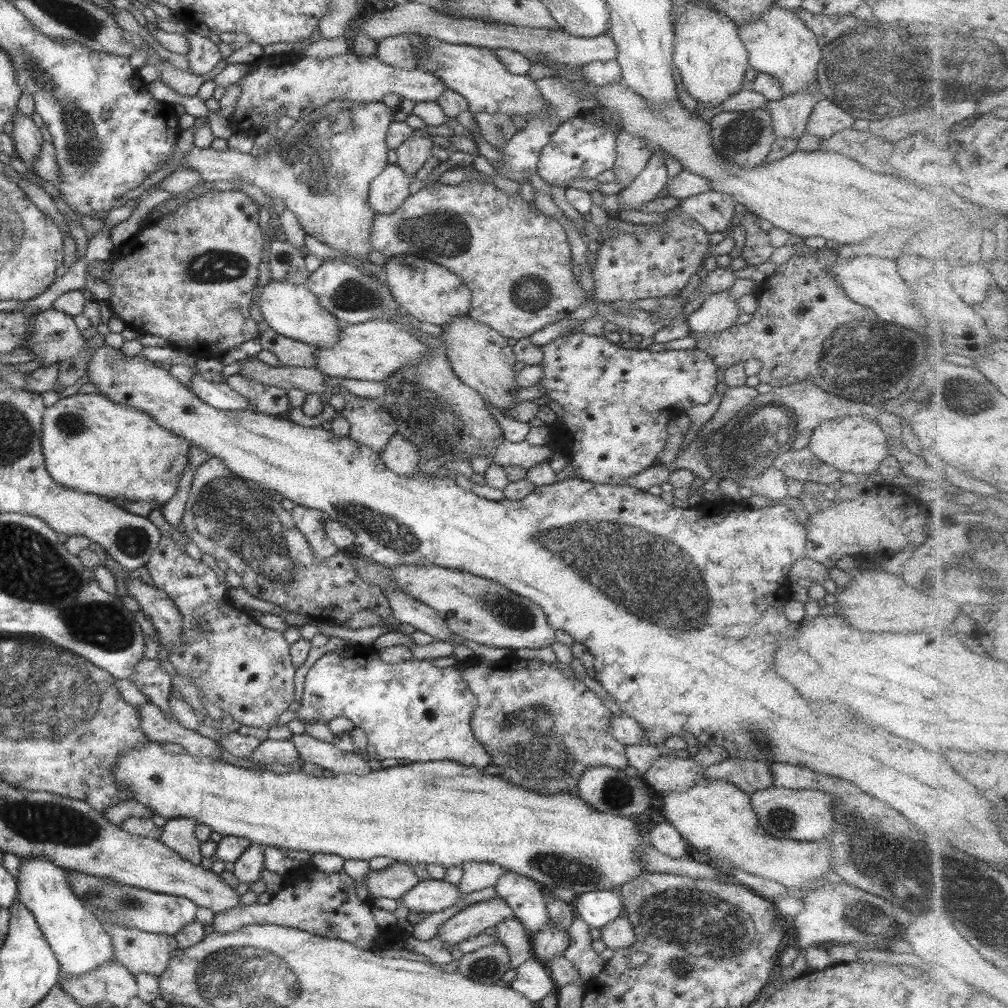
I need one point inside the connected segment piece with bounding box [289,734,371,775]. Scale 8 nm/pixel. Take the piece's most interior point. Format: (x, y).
(325, 754)

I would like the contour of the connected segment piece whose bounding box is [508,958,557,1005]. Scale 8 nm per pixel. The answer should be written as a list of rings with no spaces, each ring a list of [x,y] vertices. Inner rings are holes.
[[[534,958],[524,962],[523,965],[516,970],[516,973],[518,974],[514,981],[508,986],[520,992],[533,1004],[538,1005],[540,1001],[557,988],[544,963]]]

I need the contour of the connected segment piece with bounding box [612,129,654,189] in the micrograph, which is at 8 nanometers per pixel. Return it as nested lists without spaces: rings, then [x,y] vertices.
[[[624,129],[618,133],[616,152],[617,157],[612,170],[615,174],[614,181],[620,183],[622,189],[634,181],[654,155],[654,152],[644,143],[644,139]]]

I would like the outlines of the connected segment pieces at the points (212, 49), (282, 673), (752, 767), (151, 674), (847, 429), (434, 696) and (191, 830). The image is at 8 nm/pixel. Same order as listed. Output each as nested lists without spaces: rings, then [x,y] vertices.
[[[188,30],[183,33],[183,36],[189,45],[188,53],[185,56],[190,70],[195,75],[208,74],[223,59],[219,46],[212,43],[208,37],[204,38],[204,36]]]
[[[170,534],[161,535],[160,542],[158,542],[158,546],[156,550],[150,556],[150,560],[146,562],[145,566],[148,568],[150,576],[152,576],[152,582],[154,582],[154,587],[156,589],[160,589],[171,599],[178,610],[180,610],[180,615],[184,618],[184,623],[182,623],[182,632],[180,633],[180,640],[182,640],[182,647],[178,647],[178,649],[172,649],[172,651],[168,652],[168,660],[174,665],[178,676],[190,676],[192,678],[192,682],[194,682],[195,686],[200,690],[202,690],[202,694],[208,698],[212,704],[218,706],[224,710],[224,712],[228,712],[230,716],[233,716],[233,719],[240,723],[241,725],[248,727],[258,727],[259,729],[267,729],[269,730],[272,726],[275,725],[277,718],[280,717],[280,714],[286,712],[288,708],[290,708],[290,703],[294,702],[294,673],[296,672],[296,667],[292,665],[292,659],[290,656],[290,646],[291,643],[287,640],[287,637],[290,635],[288,633],[268,629],[262,627],[259,623],[252,619],[249,614],[244,614],[244,610],[236,610],[229,600],[226,600],[226,586],[218,580],[218,576],[216,573],[204,564],[201,560],[192,559],[190,556],[185,556],[174,543],[174,540],[170,536]]]
[[[730,757],[724,762],[712,764],[712,766],[705,768],[703,777],[714,780],[727,780],[749,795],[772,786],[770,763],[763,760]]]
[[[158,658],[140,659],[132,667],[132,681],[142,694],[150,698],[151,703],[160,707],[168,717],[175,718],[168,702],[172,677],[161,666]]]
[[[852,416],[852,422],[834,422],[834,419],[830,419],[812,431],[807,448],[819,460],[840,472],[853,473],[865,481],[868,476],[874,475],[880,462],[888,457],[888,436],[878,421],[868,420],[864,416]]]
[[[348,644],[344,649],[328,651],[314,663],[305,678],[300,709],[295,713],[301,723],[328,724],[338,716],[348,718],[354,728],[361,728],[366,733],[367,754],[372,760],[406,758],[413,763],[448,760],[483,770],[492,764],[492,758],[471,730],[470,718],[477,704],[476,695],[462,679],[462,671],[455,665],[438,668],[431,660],[415,658],[390,664],[380,659],[372,645],[366,648]]]
[[[190,818],[167,819],[159,838],[168,848],[196,866],[202,862],[201,842],[196,838],[198,822]]]

